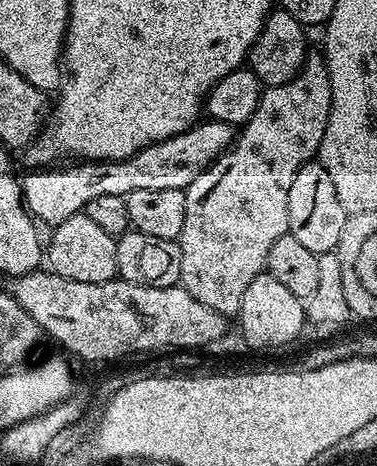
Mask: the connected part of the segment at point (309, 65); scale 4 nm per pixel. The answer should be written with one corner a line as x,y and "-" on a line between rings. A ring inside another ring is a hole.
309,52
299,75
281,85
269,85
261,92
254,115
250,115
248,122
239,130
232,148
227,149
184,190
186,219
182,222
178,238
182,253
179,284
190,291
198,303
206,303
206,307
229,319
239,314
246,287
254,283
258,274
265,272
270,247
274,247
274,242
282,239
282,235
289,233
290,183
294,183
294,175
298,175
300,168
319,154
331,106
328,68
324,66
319,52

